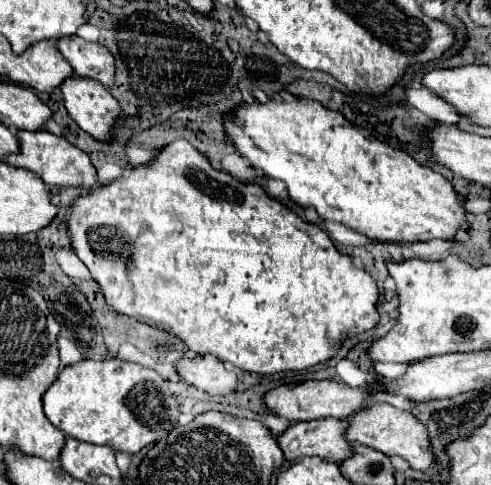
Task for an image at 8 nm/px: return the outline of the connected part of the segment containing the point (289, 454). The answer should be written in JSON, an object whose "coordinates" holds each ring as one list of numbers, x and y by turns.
{"coordinates":[[326,417,318,421,294,423,276,435,276,441,288,461,320,457,338,463,350,455,350,443,344,439,344,431,346,421]]}

